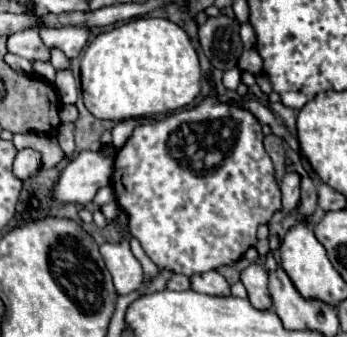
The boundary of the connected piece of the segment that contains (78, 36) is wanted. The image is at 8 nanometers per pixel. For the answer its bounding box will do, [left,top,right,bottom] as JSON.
[40,27,90,59]

